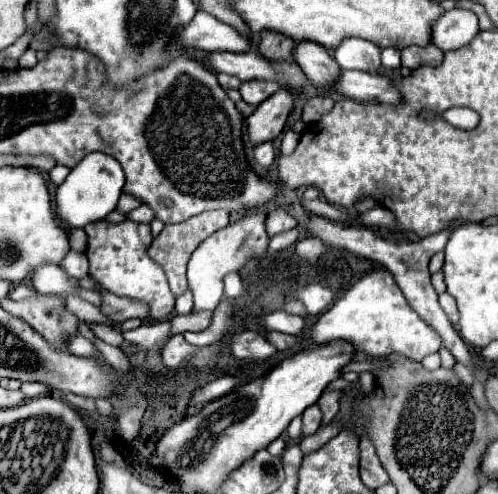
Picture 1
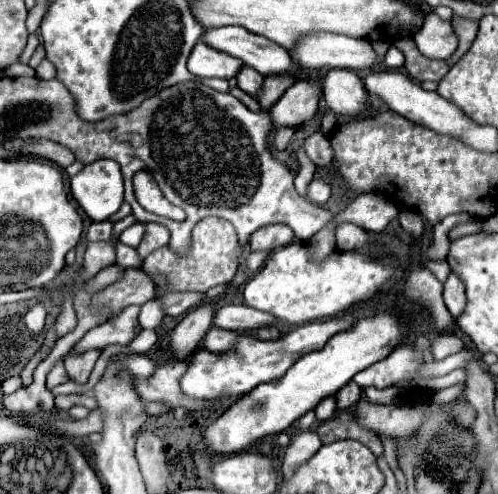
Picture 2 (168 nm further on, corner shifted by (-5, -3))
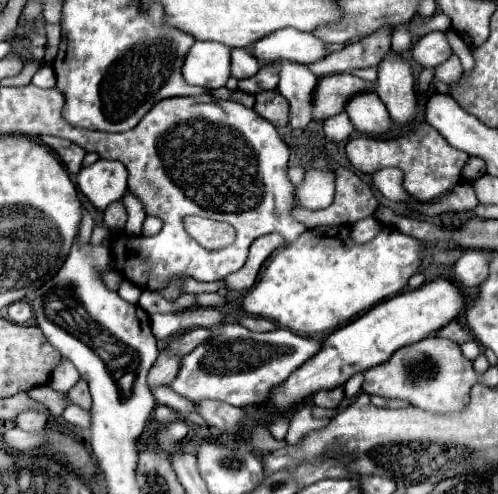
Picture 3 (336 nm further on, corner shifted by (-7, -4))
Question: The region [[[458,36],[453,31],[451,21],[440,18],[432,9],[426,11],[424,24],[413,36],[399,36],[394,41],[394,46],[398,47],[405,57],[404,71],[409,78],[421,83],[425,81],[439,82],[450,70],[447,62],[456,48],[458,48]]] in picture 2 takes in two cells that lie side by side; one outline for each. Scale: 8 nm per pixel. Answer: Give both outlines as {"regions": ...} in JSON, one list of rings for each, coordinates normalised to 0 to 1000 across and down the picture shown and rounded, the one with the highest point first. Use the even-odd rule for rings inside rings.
{"regions":[[[[867,18],[855,22],[851,49],[829,69],[829,83],[859,119],[898,123],[920,97],[920,73],[906,43],[884,36]]],[[[801,73],[791,83],[791,93],[799,95],[813,115],[811,144],[821,158],[845,168],[853,164],[882,166],[904,142],[898,123],[859,119],[843,107],[829,73]]]]}

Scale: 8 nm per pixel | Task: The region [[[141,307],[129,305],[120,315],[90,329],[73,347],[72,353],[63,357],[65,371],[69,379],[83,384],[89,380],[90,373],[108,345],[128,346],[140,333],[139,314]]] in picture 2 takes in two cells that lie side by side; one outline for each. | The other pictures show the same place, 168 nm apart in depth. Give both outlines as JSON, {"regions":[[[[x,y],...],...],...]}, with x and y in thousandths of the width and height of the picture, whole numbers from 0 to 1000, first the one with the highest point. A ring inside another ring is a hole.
{"regions":[[[[259,617],[241,638],[181,666],[147,702],[147,711],[171,713],[187,704],[207,709],[217,698],[257,700],[281,674],[279,636],[283,621]]],[[[187,704],[171,709],[171,713],[149,711],[133,717],[127,723],[127,737],[131,751],[139,759],[139,767],[155,771],[161,777],[173,775],[203,715],[205,709],[199,704]]]]}

